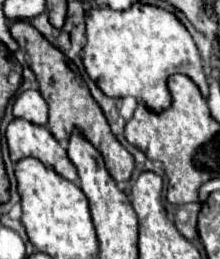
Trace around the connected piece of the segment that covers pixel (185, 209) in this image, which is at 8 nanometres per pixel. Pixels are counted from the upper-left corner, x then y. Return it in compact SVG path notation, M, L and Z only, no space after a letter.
M183 204L175 210L175 226L177 230L187 238L187 240L195 240L197 238L197 214L199 214L199 204Z

